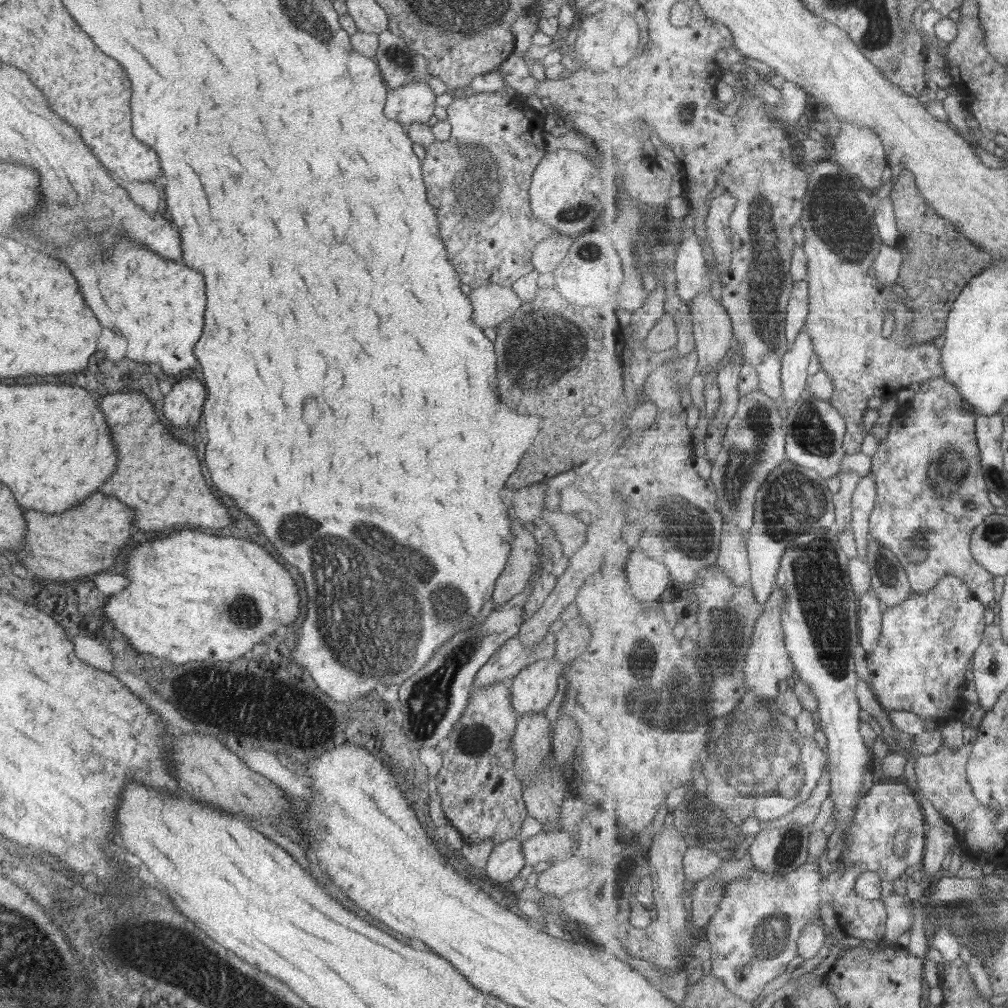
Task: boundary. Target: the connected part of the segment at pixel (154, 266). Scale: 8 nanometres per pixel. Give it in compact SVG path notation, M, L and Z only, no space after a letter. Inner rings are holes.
M96 234L76 240L74 246L64 246L60 254L64 254L86 304L100 324L128 338L130 348L126 356L131 361L154 363L168 375L194 370L198 360L192 350L202 334L206 308L202 274L178 262L170 264L166 258L128 240L129 236L119 236L110 258L100 256Z

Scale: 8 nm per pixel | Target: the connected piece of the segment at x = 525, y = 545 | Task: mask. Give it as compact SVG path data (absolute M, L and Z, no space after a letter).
M511 510L511 551L509 561L502 574L495 582L493 601L495 608L502 608L516 595L528 587L533 574L534 559L538 554L539 544L534 535L514 516Z

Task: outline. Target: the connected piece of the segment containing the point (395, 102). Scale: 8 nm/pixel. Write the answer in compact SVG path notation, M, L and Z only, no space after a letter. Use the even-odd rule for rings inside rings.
M412 81L389 89L383 113L408 128L412 123L426 123L434 114L436 95L428 83Z

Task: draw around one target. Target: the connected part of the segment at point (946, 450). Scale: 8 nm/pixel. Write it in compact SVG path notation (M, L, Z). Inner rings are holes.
M934 378L914 386L914 389L917 393L910 406L912 415L894 420L889 438L882 441L873 458L876 461L874 474L878 479L880 496L871 518L872 534L890 545L904 560L916 591L927 593L944 578L958 576L967 580L977 597L988 605L998 596L997 574L978 562L973 551L973 536L990 515L998 512L998 508L990 498L989 468L985 466L980 445L976 406L962 398L962 392L952 384L950 378Z

